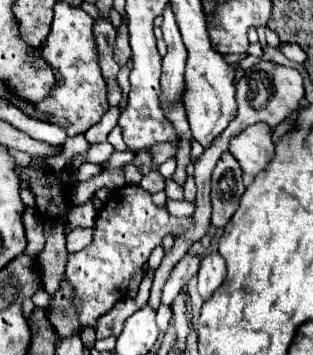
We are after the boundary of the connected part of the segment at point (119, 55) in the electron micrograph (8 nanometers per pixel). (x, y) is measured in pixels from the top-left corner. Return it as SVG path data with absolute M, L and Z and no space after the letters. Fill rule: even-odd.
M122 18L122 24L118 26L116 30L116 46L114 46L114 58L120 66L124 66L130 58L130 44L128 44L128 24L126 20Z

